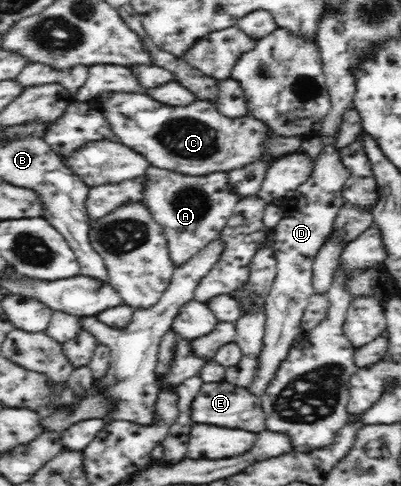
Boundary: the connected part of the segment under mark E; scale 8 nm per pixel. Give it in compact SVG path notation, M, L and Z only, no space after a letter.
M228 381L203 383L198 395L191 403L191 417L195 424L226 426L230 429L245 429L258 433L265 430L266 416L261 406L261 398L250 393L247 388L232 385Z

